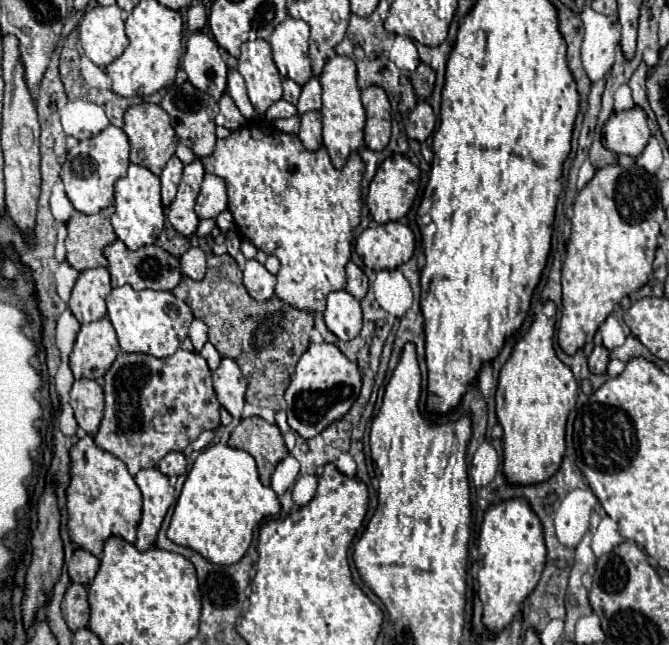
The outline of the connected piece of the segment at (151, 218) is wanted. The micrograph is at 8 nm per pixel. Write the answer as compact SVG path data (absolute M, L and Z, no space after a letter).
M130 164L128 174L114 184L114 206L116 210L112 214L112 226L118 240L122 240L130 250L156 242L166 220L160 202L160 178L156 174L144 166Z

